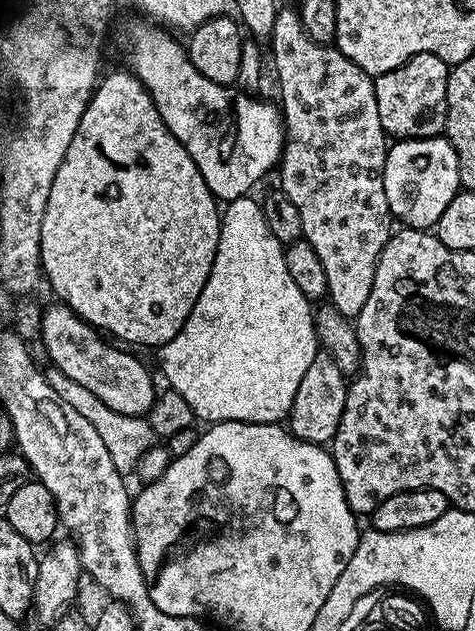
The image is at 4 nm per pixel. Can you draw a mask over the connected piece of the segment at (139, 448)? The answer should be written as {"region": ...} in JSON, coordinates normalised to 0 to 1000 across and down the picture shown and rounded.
{"region":[[[114,582],[99,586],[97,596],[122,632],[131,632],[131,639],[147,639],[147,645],[156,645],[156,651],[164,651],[164,658],[175,658],[196,674],[198,683],[206,683],[225,718],[232,719],[232,729],[240,732],[240,740],[248,740],[253,750],[276,751],[288,742],[299,721],[305,721],[331,697],[328,685],[316,677],[309,659],[248,658],[248,651],[232,651],[232,645],[223,645],[223,639],[215,639],[206,626],[181,620],[181,613],[156,607],[147,594],[131,594],[131,588]]]}

